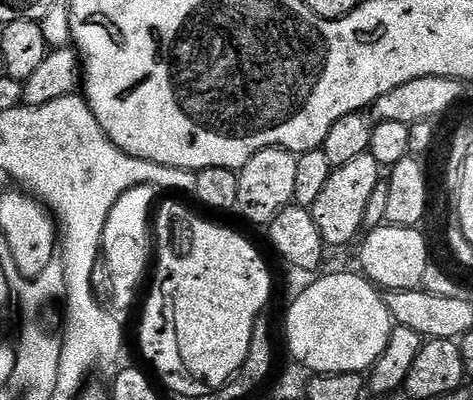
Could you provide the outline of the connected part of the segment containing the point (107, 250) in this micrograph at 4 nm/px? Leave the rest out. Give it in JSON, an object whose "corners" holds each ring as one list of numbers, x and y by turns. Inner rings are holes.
{"corners":[[140,183,132,185,109,210,102,238,102,257,110,273,113,288,113,302,117,309,129,309,137,292,136,287,142,280,147,266,151,264,151,242,147,240,147,230,151,228,151,215,156,205,156,187],[150,246,150,250,149,250],[150,254,150,258,149,258]]}

